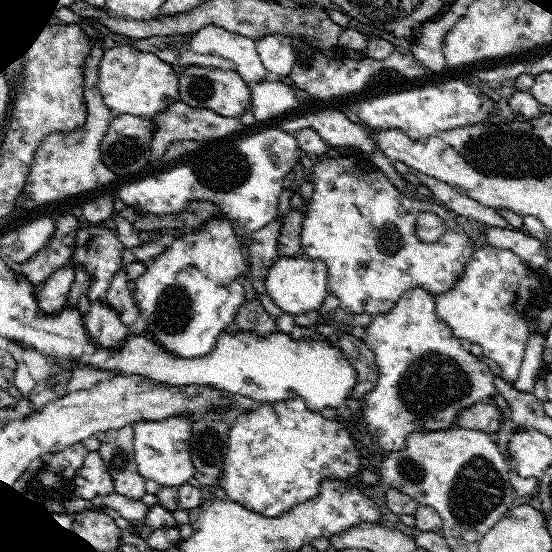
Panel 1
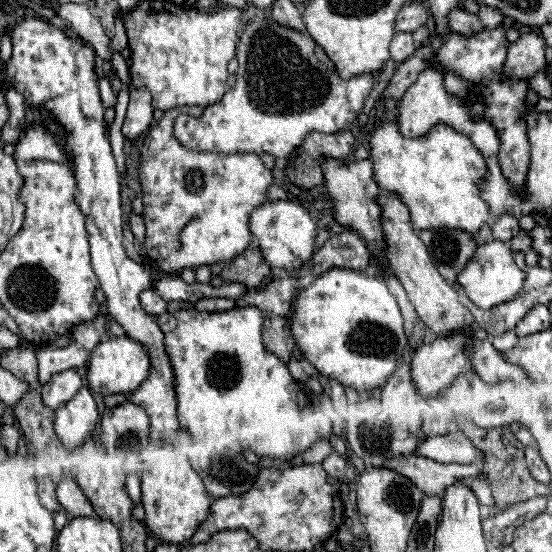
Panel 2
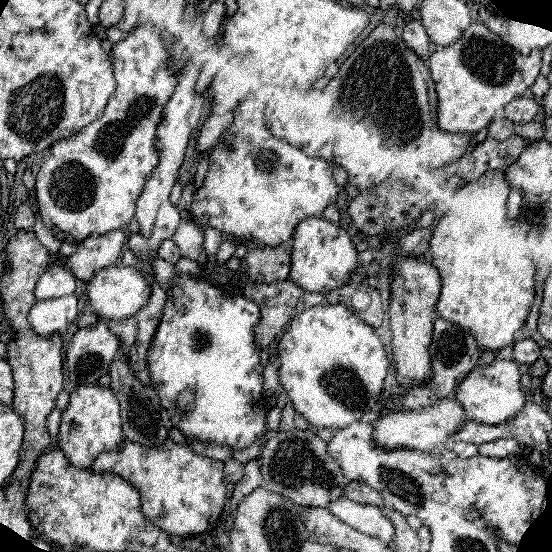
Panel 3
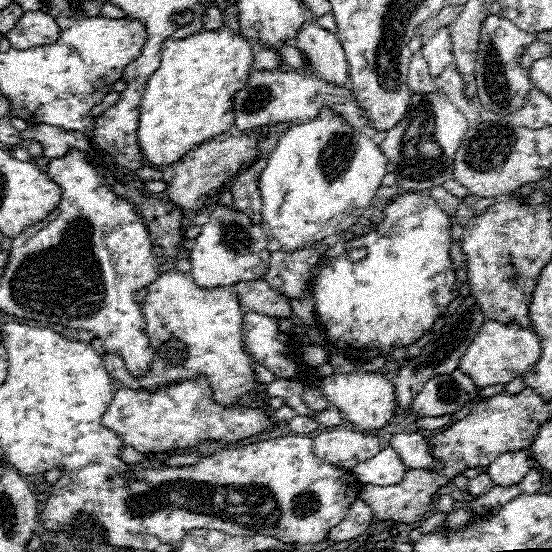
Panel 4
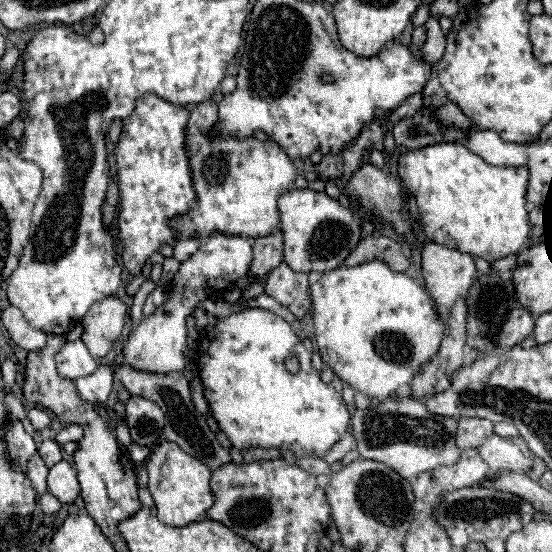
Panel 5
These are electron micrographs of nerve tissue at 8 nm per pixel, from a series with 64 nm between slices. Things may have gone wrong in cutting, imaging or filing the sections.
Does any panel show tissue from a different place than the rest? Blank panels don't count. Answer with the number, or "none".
none

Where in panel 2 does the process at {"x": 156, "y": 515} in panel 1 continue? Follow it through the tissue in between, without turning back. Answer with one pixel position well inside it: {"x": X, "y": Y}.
{"x": 541, "y": 235}

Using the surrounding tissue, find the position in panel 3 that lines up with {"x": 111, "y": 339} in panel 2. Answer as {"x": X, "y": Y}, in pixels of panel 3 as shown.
{"x": 116, "y": 267}

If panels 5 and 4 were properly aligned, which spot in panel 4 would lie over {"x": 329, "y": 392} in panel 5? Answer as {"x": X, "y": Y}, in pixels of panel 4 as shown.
{"x": 386, "y": 210}

